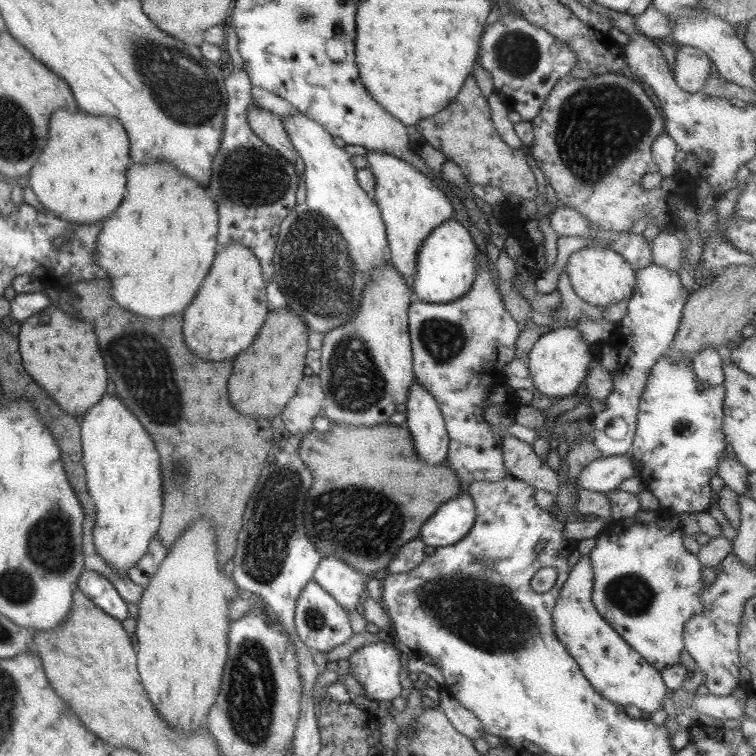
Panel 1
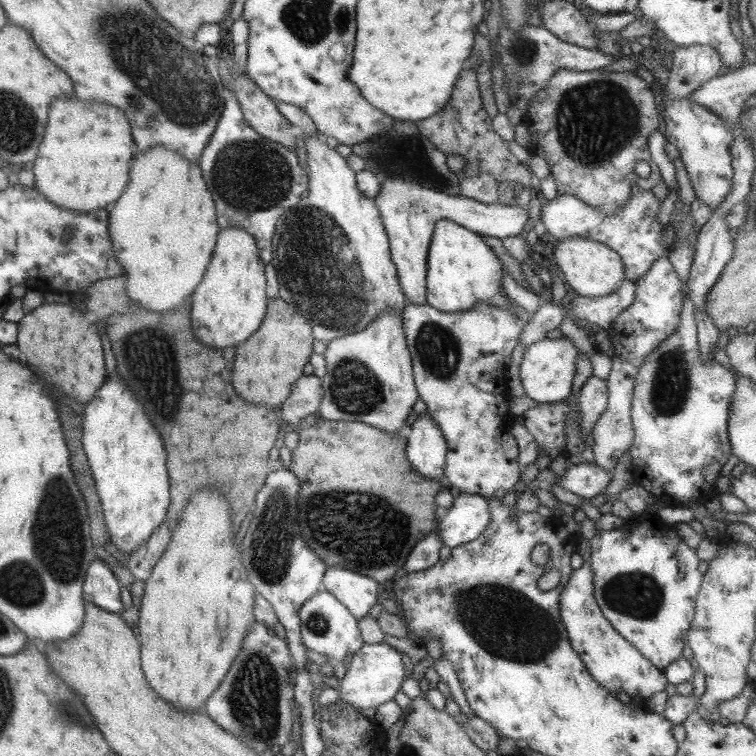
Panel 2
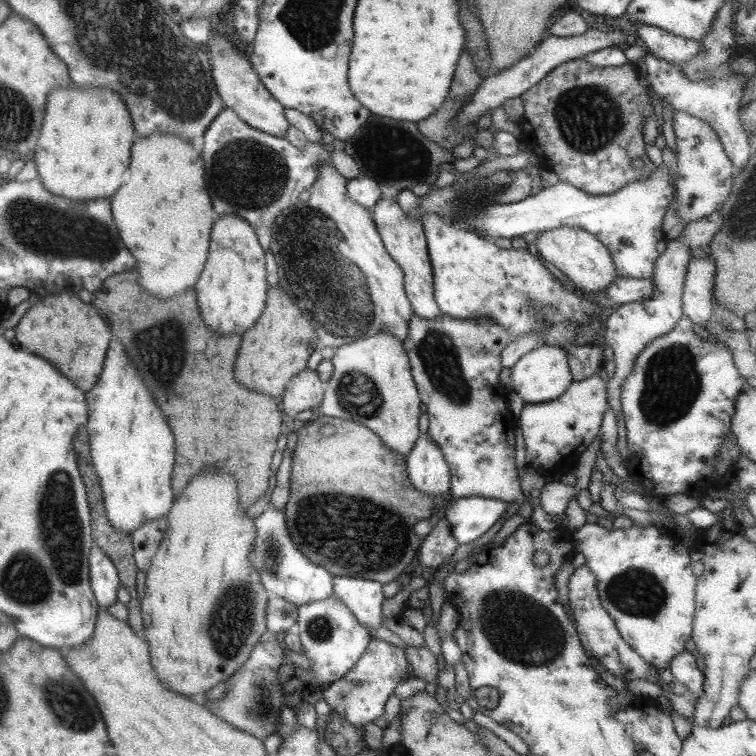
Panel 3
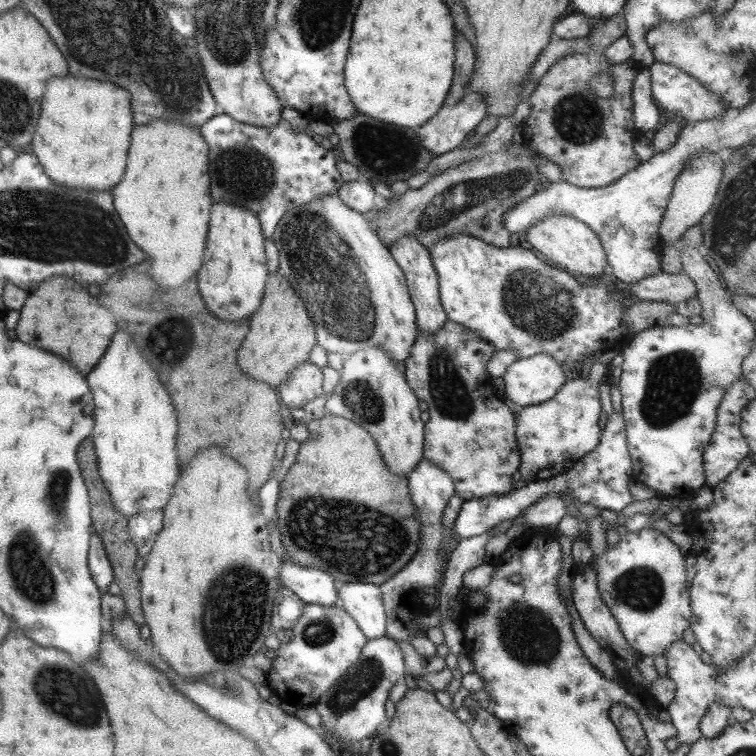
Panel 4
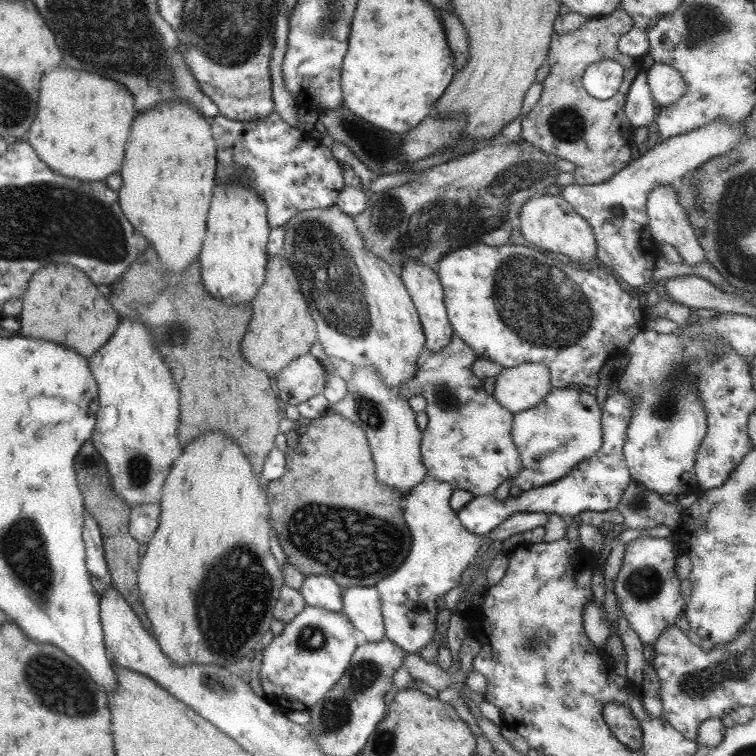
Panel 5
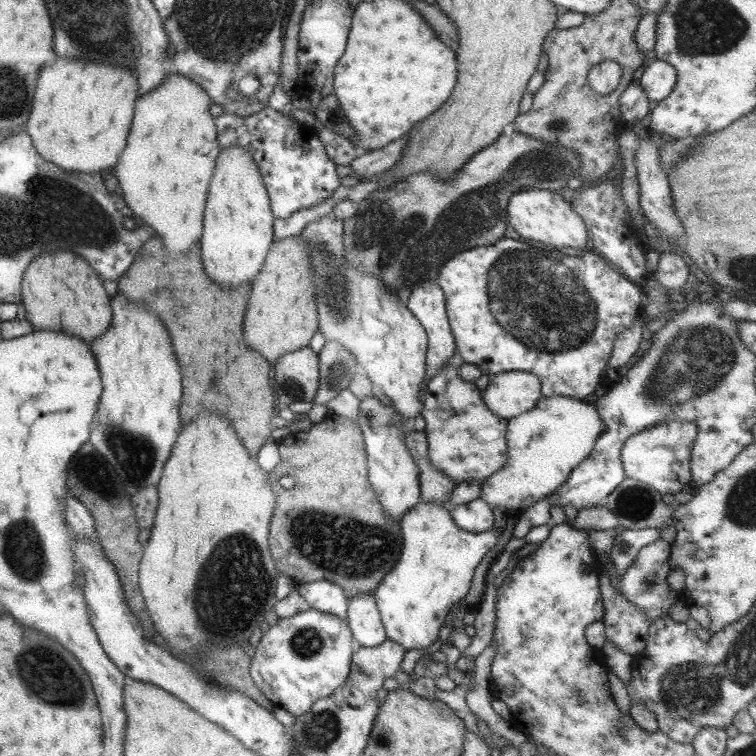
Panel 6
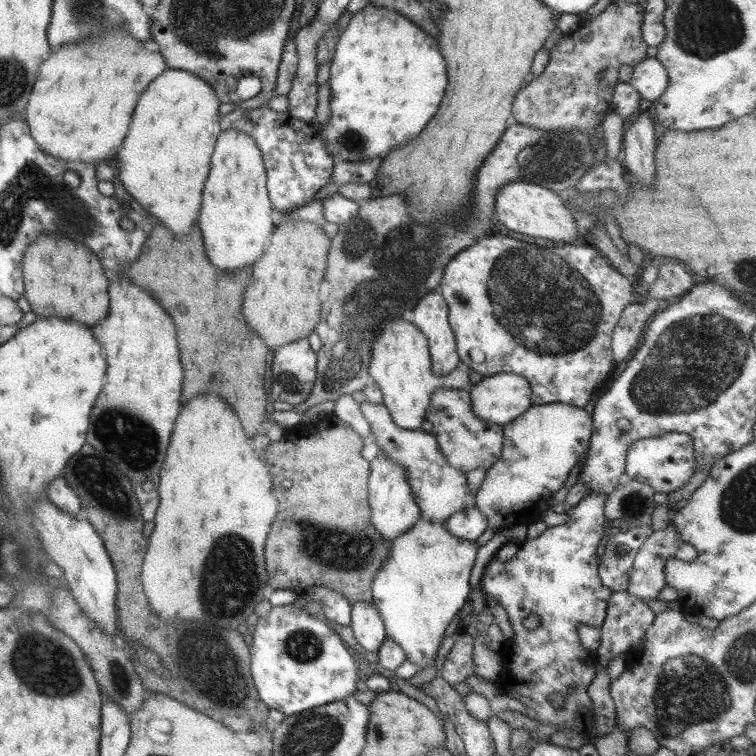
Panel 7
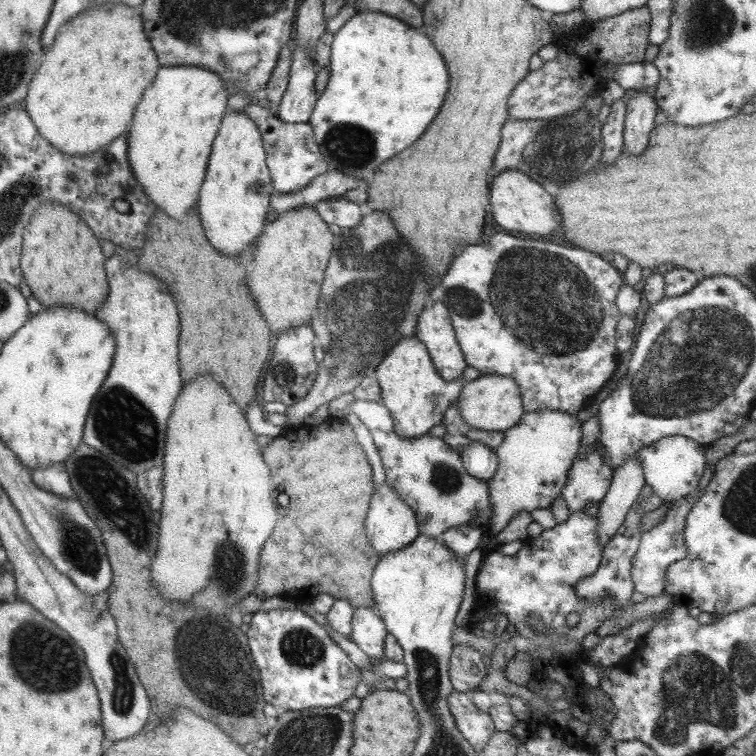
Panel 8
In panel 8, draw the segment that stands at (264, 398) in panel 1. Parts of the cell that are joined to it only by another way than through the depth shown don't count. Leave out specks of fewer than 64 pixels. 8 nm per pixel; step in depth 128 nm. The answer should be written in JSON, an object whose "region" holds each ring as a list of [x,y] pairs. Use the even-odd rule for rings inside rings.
{"region":[[[302,206],[282,212],[277,219],[267,223],[263,233],[257,238],[254,255],[256,266],[250,272],[246,284],[272,334],[277,336],[287,328],[308,325],[311,321],[320,300],[321,286],[332,256],[334,239],[335,235],[329,229],[329,224],[320,218],[314,206]]]}

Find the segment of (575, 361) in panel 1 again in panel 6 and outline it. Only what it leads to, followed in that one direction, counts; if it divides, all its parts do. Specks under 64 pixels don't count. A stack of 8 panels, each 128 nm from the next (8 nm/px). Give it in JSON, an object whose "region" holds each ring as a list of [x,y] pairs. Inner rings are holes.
{"region":[[[528,371],[499,372],[482,392],[488,410],[504,420],[529,412],[542,397],[541,380]]]}

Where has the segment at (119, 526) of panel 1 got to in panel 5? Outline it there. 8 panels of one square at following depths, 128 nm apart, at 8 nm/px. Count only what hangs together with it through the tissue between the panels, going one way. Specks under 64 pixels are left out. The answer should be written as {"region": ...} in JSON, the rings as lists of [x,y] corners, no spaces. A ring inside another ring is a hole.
{"region":[[[120,315],[118,328],[110,340],[88,361],[100,392],[98,422],[90,440],[104,459],[113,491],[130,507],[161,502],[163,488],[172,471],[172,465],[184,449],[178,439],[180,391],[169,367],[164,364],[151,340],[152,335],[142,321],[136,322],[128,315]]]}

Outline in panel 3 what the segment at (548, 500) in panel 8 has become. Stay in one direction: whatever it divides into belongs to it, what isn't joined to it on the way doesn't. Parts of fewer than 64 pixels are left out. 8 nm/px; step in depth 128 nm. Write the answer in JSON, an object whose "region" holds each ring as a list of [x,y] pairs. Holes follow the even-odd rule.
{"region":[[[599,373],[586,380],[573,381],[568,391],[556,400],[539,404],[524,403],[519,426],[527,450],[525,471],[536,468],[548,480],[556,474],[572,471],[584,450],[598,438],[608,404],[607,382]]]}

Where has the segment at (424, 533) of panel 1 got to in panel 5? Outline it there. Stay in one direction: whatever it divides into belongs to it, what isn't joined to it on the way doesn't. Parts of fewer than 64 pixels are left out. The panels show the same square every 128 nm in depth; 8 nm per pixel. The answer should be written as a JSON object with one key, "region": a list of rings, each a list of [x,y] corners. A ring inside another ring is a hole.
{"region":[[[614,389],[603,404],[601,416],[603,443],[595,456],[572,468],[569,475],[563,476],[555,483],[509,494],[505,500],[498,499],[495,494],[475,496],[457,513],[458,520],[466,531],[481,536],[492,533],[509,516],[516,513],[557,513],[566,518],[566,516],[578,516],[584,511],[606,512],[616,509],[626,487],[632,481],[628,466],[622,461],[622,448],[627,438],[630,420],[632,420],[632,406],[634,406],[632,398],[628,397],[626,391],[618,392]]]}

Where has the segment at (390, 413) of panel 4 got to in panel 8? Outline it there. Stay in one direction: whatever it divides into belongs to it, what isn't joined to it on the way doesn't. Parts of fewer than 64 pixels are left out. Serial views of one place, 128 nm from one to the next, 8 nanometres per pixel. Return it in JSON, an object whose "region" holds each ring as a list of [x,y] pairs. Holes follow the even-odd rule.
{"region":[[[386,482],[375,485],[365,518],[364,530],[368,534],[368,542],[380,557],[386,555],[387,552],[399,551],[419,536],[415,512],[403,501],[399,492]]]}

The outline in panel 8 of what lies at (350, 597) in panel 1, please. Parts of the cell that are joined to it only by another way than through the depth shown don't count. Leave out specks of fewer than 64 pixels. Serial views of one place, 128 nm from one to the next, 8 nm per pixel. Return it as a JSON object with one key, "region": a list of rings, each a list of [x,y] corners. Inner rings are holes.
{"region":[[[358,607],[353,612],[350,639],[370,658],[382,658],[385,638],[389,633],[384,621],[372,607]]]}

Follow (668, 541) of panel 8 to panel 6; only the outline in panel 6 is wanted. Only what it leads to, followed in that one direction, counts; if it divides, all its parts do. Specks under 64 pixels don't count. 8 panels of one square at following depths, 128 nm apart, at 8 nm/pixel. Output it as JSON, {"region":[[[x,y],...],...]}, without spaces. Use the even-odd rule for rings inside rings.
{"region":[[[660,538],[659,540],[656,540],[656,542],[641,548],[641,551],[636,555],[636,558],[630,563],[630,566],[627,566],[624,574],[619,578],[619,590],[621,591],[621,594],[625,596],[627,602],[636,606],[650,623],[659,618],[669,616],[668,612],[670,612],[670,607],[673,604],[676,604],[677,599],[679,599],[678,593],[671,591],[668,581],[666,581],[671,570],[669,564],[670,557],[671,545]]]}

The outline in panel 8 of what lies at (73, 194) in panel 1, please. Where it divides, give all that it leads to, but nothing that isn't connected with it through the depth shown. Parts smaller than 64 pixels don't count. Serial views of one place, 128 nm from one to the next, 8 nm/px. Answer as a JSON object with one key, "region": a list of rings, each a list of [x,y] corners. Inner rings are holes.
{"region":[[[111,1],[85,10],[80,13],[80,16],[69,20],[69,22],[70,24],[68,24],[66,28],[60,28],[54,46],[46,52],[46,60],[44,60],[44,64],[40,66],[40,70],[36,72],[38,78],[34,78],[32,84],[30,84],[30,90],[27,92],[25,98],[25,111],[29,114],[29,117],[36,127],[37,133],[42,136],[42,138],[45,138],[60,152],[76,157],[84,156],[89,154],[89,152],[96,152],[97,150],[106,148],[109,144],[112,144],[116,138],[122,136],[129,130],[129,126],[134,118],[133,114],[135,108],[140,100],[142,100],[142,95],[144,94],[146,87],[149,84],[152,84],[152,81],[156,78],[161,64],[158,62],[156,52],[152,50],[152,46],[150,46],[150,40],[148,40],[148,37],[144,34],[144,30],[142,30],[143,18],[141,17],[139,9],[135,7],[128,6],[121,1]]]}

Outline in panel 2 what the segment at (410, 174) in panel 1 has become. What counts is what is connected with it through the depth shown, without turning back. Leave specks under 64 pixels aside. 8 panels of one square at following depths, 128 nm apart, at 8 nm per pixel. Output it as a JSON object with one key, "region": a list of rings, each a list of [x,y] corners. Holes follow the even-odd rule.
{"region":[[[388,175],[381,183],[381,190],[374,198],[389,238],[391,261],[397,268],[397,277],[406,301],[426,304],[427,256],[438,220],[446,219],[478,233],[504,239],[526,233],[528,207],[510,206],[497,202],[484,204],[461,196],[451,196],[436,189],[424,188],[417,182]]]}

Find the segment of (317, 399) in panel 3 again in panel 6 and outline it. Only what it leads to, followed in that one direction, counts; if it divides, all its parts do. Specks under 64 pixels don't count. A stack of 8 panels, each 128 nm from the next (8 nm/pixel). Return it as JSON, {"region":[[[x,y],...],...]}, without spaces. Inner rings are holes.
{"region":[[[308,347],[281,356],[274,364],[274,393],[281,407],[314,401],[319,389],[319,354]]]}

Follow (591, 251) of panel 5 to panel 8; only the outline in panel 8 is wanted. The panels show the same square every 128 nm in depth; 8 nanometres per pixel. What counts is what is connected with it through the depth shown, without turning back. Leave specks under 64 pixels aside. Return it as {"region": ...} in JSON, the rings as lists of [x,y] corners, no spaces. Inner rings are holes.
{"region":[[[508,169],[498,175],[492,175],[489,184],[490,202],[494,220],[506,228],[526,234],[548,236],[560,228],[561,214],[558,212],[555,198],[531,177],[516,169]]]}

